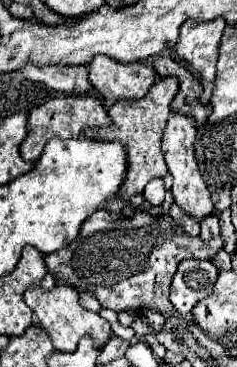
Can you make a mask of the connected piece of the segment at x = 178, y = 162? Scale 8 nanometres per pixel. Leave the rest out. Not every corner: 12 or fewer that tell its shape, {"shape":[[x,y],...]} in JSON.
{"shape":[[172,114],[162,152],[174,202],[202,222],[214,212],[194,158],[196,122]]}

